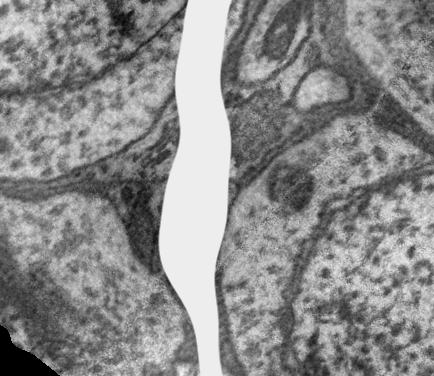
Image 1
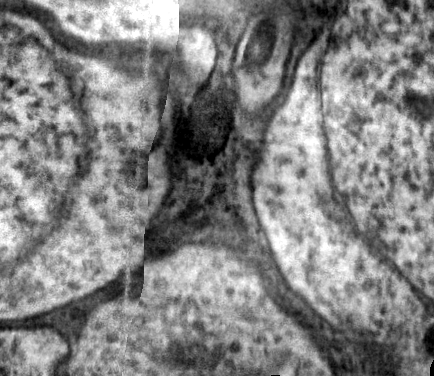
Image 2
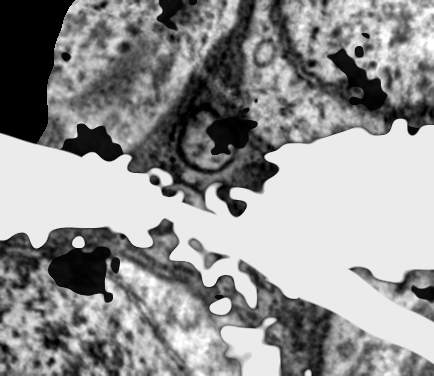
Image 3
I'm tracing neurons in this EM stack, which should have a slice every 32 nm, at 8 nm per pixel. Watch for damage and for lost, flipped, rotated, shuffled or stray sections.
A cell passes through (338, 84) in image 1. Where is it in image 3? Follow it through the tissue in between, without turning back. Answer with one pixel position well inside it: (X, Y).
(205, 143)

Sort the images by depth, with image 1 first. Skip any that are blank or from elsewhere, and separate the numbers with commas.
1, 2, 3

